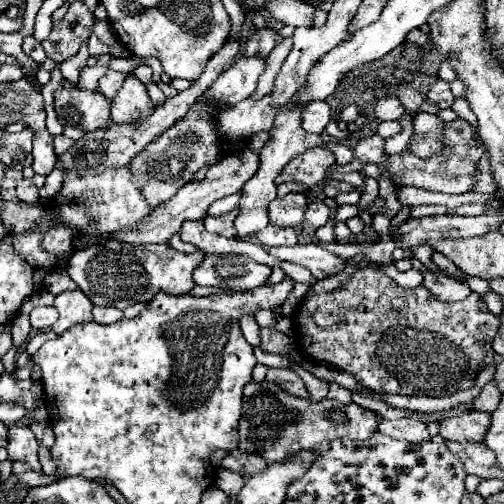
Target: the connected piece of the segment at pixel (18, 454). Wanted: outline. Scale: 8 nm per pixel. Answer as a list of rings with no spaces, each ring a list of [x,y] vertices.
[[[18,425],[10,427],[6,451],[8,451],[8,461],[24,461],[30,465],[32,471],[42,473],[38,461],[38,441],[28,427],[18,427]]]

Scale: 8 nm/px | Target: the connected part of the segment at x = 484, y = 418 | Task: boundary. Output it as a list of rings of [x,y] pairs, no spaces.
[[[470,411],[448,421],[440,423],[440,435],[448,441],[480,441],[484,443],[484,435],[490,427],[490,415],[482,411]]]

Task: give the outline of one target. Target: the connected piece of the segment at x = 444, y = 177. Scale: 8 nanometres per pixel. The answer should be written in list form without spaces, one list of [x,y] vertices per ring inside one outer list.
[[[454,119],[454,121],[446,123],[442,143],[444,143],[444,151],[440,155],[432,155],[432,159],[420,159],[418,155],[412,155],[408,151],[408,147],[402,153],[388,155],[384,149],[384,139],[380,135],[372,135],[372,137],[364,137],[356,145],[352,163],[348,163],[344,167],[332,165],[330,171],[334,171],[334,173],[362,173],[362,165],[374,163],[378,167],[380,165],[386,167],[390,177],[394,177],[400,185],[412,185],[412,187],[420,187],[426,191],[440,191],[440,193],[466,193],[466,191],[470,191],[474,181],[476,181],[478,161],[484,155],[484,149],[474,139],[474,129],[466,121]]]

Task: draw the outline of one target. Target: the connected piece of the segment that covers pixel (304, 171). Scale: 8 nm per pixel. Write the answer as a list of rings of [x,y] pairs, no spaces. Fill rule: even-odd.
[[[324,147],[308,149],[302,155],[296,155],[283,168],[280,175],[275,179],[275,183],[280,185],[280,183],[296,179],[296,183],[304,183],[310,189],[314,189],[316,185],[324,183],[326,169],[332,163],[336,163],[336,157],[330,149],[324,149]]]

